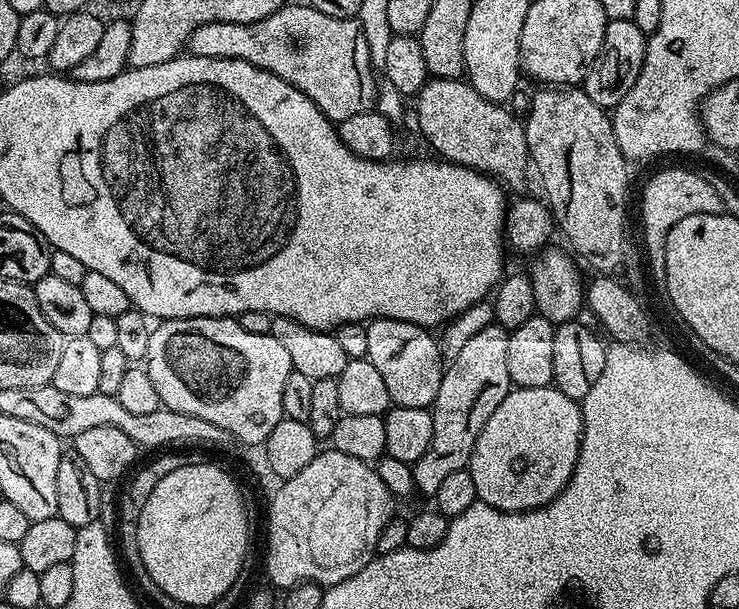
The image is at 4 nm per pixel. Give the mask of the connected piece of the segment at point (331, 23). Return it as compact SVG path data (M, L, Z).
M285 3L284 7L279 8L274 14L270 14L258 22L250 22L249 24L235 24L234 22L206 22L192 31L186 48L191 55L201 56L202 58L230 58L231 60L245 60L254 66L258 66L262 70L266 70L270 74L274 74L278 78L282 78L286 82L290 82L290 86L302 90L302 94L306 94L306 98L310 98L310 102L314 102L314 106L318 106L318 110L322 110L322 114L326 114L328 119L333 122L339 122L346 118L351 118L353 114L362 114L363 112L369 111L369 109L373 107L376 98L376 86L378 80L372 70L372 63L370 62L370 46L366 46L366 34L362 34L362 26L360 25L359 19L353 18L347 20L346 18L330 18L330 14L322 14L318 10L314 10L307 3Z

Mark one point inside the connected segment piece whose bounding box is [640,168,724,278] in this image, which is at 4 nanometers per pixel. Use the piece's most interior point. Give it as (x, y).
(677, 193)

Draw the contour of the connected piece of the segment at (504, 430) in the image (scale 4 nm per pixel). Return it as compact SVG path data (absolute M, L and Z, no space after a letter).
M555 386L547 388L513 387L506 398L490 414L490 422L482 426L474 454L470 458L467 470L474 478L476 499L481 504L489 504L503 512L529 512L535 508L545 508L562 494L570 482L580 457L580 443L584 437L584 418L580 413L580 404L566 398Z

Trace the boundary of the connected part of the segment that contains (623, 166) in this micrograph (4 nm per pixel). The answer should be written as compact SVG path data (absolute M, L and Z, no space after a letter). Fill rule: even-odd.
M583 87L537 89L528 108L528 120L523 121L528 159L534 165L535 175L540 175L543 195L552 209L559 235L568 239L567 247L581 261L592 260L599 275L612 276L615 268L624 264L624 215L628 212L630 168L614 138L612 117L590 102Z

